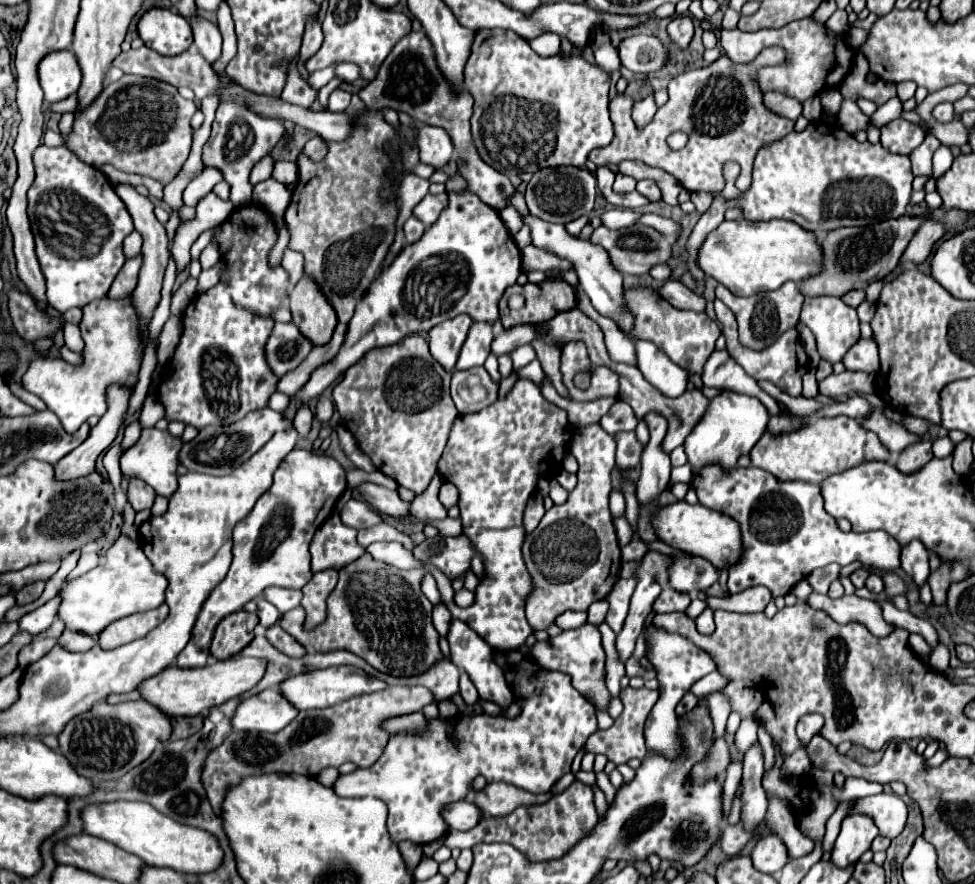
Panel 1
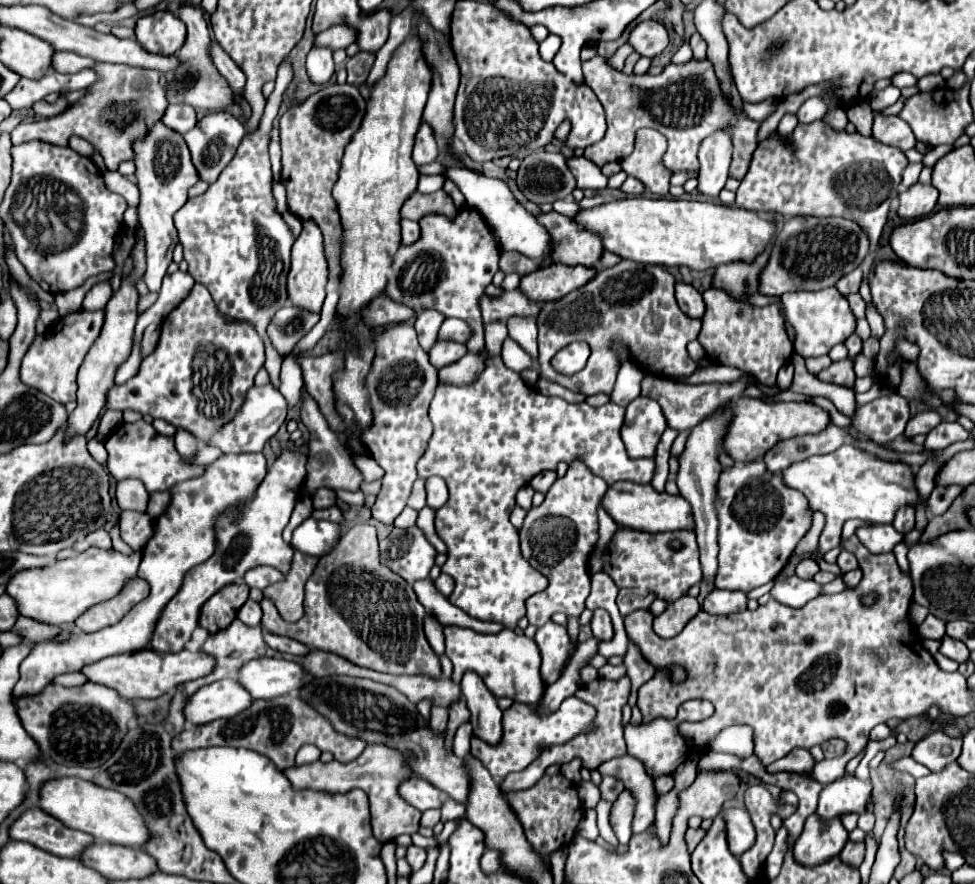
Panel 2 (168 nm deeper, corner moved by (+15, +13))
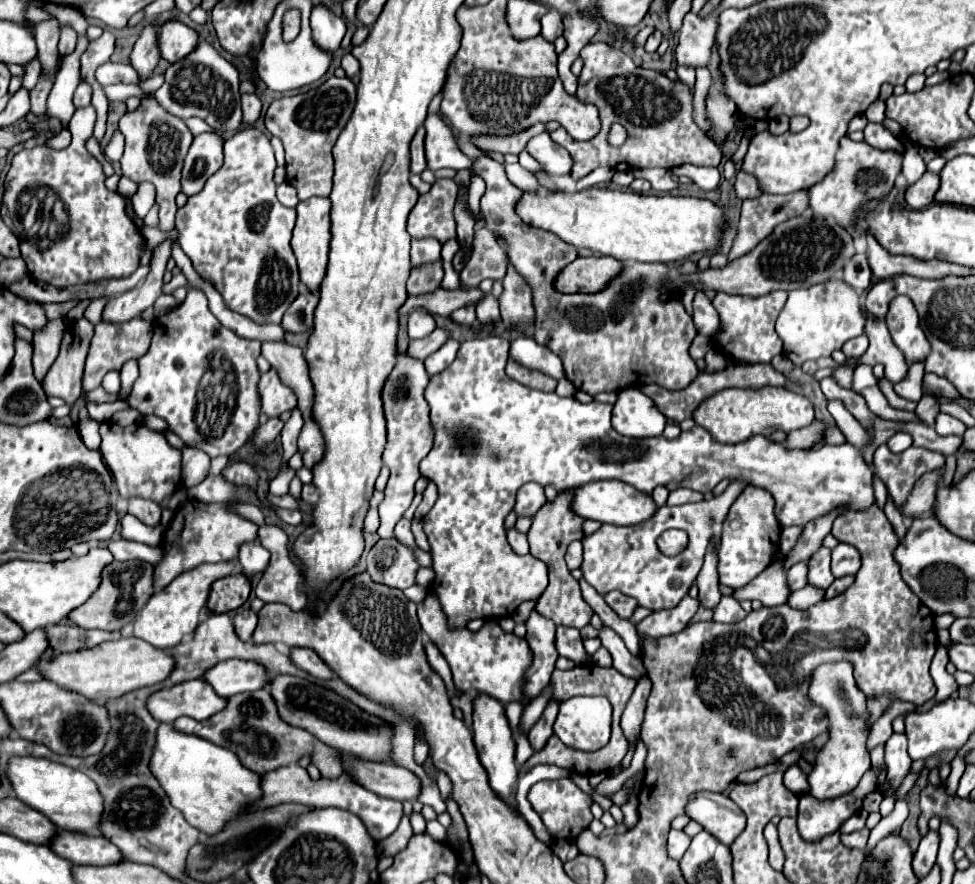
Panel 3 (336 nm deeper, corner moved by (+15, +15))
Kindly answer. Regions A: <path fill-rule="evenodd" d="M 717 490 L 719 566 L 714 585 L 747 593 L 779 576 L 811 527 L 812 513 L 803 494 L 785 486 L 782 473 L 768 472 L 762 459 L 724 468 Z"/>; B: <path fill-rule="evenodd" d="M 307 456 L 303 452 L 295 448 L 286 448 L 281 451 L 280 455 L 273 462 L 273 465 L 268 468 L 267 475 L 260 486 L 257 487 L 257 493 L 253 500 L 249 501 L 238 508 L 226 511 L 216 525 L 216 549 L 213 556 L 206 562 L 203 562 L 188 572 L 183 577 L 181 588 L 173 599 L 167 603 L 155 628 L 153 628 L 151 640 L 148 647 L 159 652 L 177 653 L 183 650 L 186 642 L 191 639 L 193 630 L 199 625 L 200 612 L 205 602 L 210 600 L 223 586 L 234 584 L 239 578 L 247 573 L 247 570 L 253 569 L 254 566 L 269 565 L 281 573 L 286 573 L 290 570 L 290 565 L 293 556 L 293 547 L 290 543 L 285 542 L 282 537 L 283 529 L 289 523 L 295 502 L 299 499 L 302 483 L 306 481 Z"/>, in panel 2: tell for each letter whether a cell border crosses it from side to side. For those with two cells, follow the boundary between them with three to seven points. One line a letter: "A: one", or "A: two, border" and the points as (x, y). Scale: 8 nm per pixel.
A: one
B: one

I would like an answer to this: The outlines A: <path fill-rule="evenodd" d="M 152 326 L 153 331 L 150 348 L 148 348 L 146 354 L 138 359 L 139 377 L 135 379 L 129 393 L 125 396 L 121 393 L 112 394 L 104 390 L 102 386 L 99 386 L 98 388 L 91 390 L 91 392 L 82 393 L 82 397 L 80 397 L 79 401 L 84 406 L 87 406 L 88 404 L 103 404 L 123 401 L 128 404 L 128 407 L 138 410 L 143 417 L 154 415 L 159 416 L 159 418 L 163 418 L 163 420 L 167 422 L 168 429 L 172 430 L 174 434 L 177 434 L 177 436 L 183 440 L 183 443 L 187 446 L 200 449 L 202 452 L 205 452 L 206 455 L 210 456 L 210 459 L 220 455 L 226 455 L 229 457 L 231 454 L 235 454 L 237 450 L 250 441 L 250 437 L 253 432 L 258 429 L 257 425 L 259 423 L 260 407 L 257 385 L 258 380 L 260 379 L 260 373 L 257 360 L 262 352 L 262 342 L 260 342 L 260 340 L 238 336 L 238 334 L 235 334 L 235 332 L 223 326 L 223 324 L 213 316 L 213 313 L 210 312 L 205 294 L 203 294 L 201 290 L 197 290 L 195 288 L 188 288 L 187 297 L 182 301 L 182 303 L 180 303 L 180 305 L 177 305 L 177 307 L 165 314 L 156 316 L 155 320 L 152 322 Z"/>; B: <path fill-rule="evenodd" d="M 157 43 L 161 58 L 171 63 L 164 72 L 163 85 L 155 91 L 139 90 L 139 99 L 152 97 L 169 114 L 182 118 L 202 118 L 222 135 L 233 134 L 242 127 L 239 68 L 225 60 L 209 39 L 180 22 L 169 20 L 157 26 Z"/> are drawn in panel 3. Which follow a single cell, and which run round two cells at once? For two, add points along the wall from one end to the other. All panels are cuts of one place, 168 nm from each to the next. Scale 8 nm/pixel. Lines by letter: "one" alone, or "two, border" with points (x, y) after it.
A: one
B: two, border (201, 36), (197, 40), (195, 47), (171, 64)

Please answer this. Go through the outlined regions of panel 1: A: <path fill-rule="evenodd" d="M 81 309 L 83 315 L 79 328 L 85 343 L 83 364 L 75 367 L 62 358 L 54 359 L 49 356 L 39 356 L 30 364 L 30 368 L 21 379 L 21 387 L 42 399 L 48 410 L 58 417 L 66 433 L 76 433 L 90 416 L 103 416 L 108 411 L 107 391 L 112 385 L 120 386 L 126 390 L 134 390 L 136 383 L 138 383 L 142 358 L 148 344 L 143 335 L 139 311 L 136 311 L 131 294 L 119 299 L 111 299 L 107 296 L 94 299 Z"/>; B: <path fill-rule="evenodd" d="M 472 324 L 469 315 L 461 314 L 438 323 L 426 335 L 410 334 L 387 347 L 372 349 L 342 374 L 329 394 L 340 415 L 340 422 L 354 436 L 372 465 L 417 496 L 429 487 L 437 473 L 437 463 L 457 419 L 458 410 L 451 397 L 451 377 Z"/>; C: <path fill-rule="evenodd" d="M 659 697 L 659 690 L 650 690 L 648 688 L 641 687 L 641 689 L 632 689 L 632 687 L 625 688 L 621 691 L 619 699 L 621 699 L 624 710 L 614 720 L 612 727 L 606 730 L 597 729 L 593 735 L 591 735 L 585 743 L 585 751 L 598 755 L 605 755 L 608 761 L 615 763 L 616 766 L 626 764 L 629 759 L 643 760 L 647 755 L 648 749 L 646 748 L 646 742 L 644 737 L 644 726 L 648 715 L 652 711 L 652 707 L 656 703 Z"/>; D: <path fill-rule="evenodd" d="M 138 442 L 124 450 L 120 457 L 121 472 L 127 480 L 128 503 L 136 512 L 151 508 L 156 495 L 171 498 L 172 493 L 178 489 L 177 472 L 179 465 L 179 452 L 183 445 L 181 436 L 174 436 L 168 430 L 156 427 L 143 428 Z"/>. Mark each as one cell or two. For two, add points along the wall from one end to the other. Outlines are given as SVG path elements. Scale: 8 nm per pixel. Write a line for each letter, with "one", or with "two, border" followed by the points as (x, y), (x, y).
A: one
B: two, border (426, 335), (430, 354), (451, 374)
C: one
D: two, border (126, 479), (128, 477), (139, 477), (157, 494)

